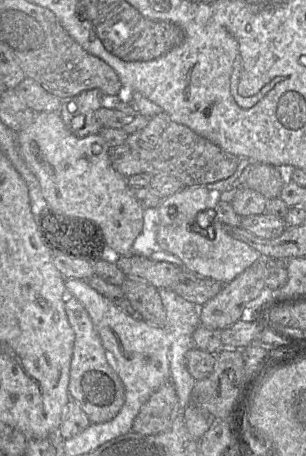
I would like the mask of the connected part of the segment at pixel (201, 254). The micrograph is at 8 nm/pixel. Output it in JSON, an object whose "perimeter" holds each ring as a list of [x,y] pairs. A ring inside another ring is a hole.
{"perimeter":[[[205,185],[184,186],[181,190],[164,198],[157,207],[158,211],[158,229],[157,243],[160,250],[172,253],[182,260],[185,270],[199,276],[211,278],[222,284],[227,284],[234,280],[244,270],[256,262],[262,255],[250,247],[247,243],[232,237],[226,230],[226,226],[216,217],[215,205],[218,202],[218,196],[221,192],[213,192],[207,189]],[[199,212],[206,213],[212,218],[211,226],[205,227],[205,231],[199,227],[199,231],[195,231],[194,224],[196,216]]]}

